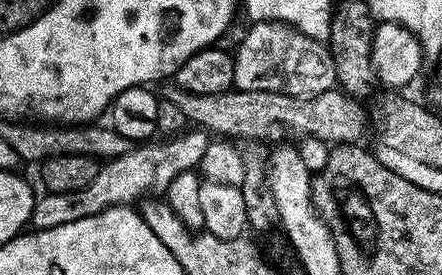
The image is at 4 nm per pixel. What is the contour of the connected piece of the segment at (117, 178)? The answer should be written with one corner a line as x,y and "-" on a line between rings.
192,128
165,140
154,140
131,147
124,156
105,161
98,169
96,177
79,192
46,192
35,201
30,224
33,229
47,230
60,224
84,219
85,216
98,215
112,206
133,205
148,195
163,195
168,184
180,172
197,169
204,151
210,141
209,135
200,128

